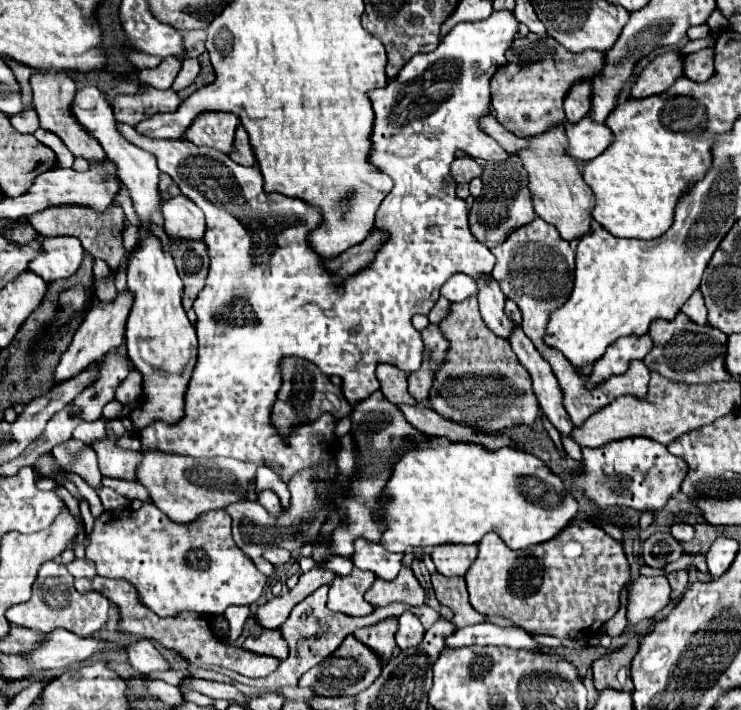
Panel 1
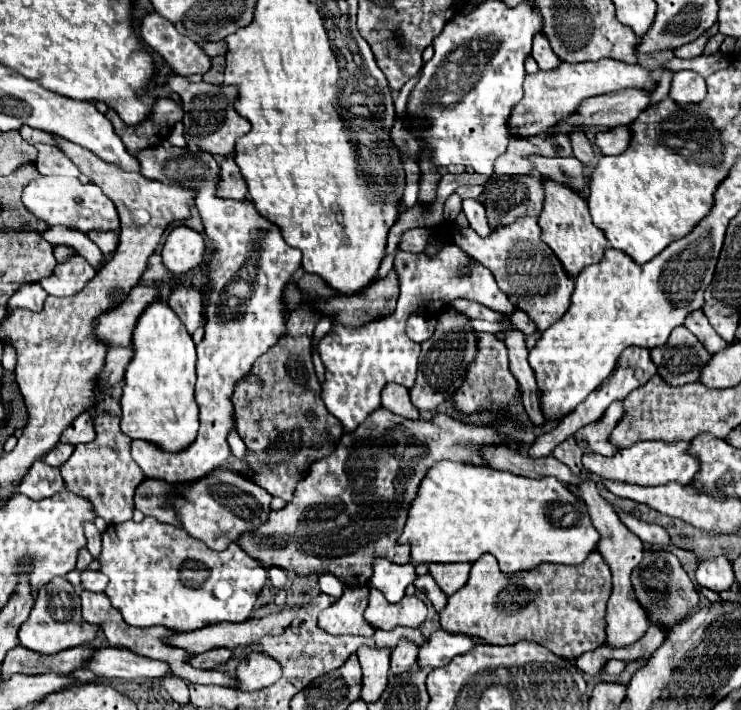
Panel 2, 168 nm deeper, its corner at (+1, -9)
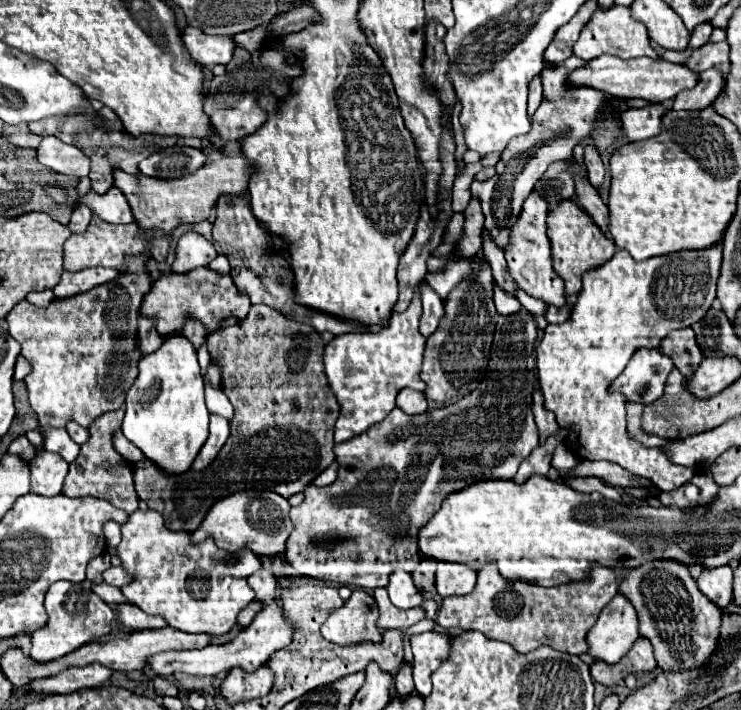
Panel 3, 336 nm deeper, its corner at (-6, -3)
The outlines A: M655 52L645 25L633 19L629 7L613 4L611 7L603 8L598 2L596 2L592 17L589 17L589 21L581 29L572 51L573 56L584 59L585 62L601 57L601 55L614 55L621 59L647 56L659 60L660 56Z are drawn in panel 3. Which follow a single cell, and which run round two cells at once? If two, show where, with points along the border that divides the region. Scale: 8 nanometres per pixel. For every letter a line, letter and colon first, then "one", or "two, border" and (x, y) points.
A: one

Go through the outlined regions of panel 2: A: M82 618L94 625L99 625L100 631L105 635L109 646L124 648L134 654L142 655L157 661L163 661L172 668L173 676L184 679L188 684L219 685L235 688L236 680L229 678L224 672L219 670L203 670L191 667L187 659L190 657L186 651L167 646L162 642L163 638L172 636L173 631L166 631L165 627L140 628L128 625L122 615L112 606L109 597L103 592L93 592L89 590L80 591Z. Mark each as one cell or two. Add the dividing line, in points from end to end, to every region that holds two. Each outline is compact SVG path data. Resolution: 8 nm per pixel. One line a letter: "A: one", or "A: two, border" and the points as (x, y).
A: one

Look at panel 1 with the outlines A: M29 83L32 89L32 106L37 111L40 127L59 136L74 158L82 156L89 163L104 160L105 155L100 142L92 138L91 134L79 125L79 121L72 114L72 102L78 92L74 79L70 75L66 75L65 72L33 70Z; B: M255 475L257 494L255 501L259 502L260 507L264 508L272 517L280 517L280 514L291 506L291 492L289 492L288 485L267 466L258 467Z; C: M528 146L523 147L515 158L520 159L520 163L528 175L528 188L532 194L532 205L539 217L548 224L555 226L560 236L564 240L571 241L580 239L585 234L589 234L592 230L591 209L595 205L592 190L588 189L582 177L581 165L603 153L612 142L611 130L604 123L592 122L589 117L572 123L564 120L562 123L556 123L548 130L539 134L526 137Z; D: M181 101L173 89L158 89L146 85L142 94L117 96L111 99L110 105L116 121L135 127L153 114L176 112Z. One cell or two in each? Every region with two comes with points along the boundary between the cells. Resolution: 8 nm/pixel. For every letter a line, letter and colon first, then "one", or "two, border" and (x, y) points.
A: one
B: two, border (256, 493), (261, 489), (270, 489), (278, 497), (284, 509)
C: two, border (562, 123), (563, 133), (567, 141), (564, 151), (581, 164)
D: one

